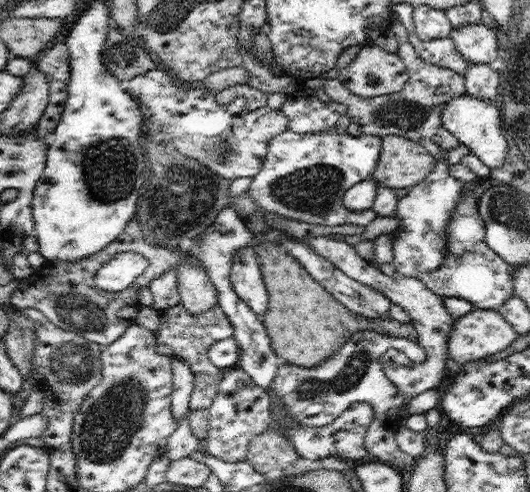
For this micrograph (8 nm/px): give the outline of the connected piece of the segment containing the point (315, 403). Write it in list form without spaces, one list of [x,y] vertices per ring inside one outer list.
[[[359,330],[343,345],[343,348],[313,368],[297,366],[282,360],[276,377],[267,389],[269,393],[283,399],[287,415],[303,427],[323,427],[332,424],[344,410],[357,402],[367,402],[374,410],[374,420],[370,423],[364,442],[365,450],[374,459],[389,466],[405,468],[413,462],[413,457],[402,452],[394,436],[400,425],[401,405],[405,397],[393,385],[383,372],[379,358],[389,350],[396,348],[404,352],[413,362],[423,362],[425,349],[408,338],[399,338],[393,334],[377,330]]]

